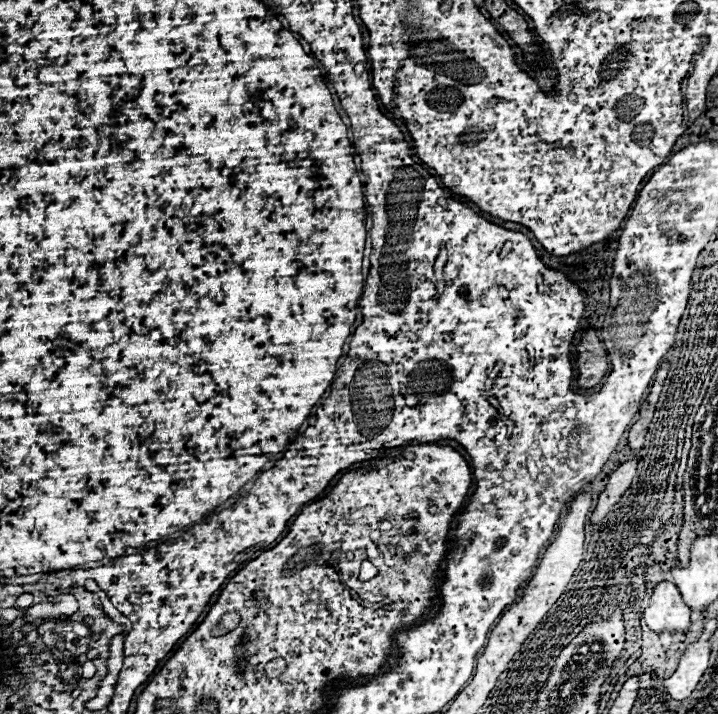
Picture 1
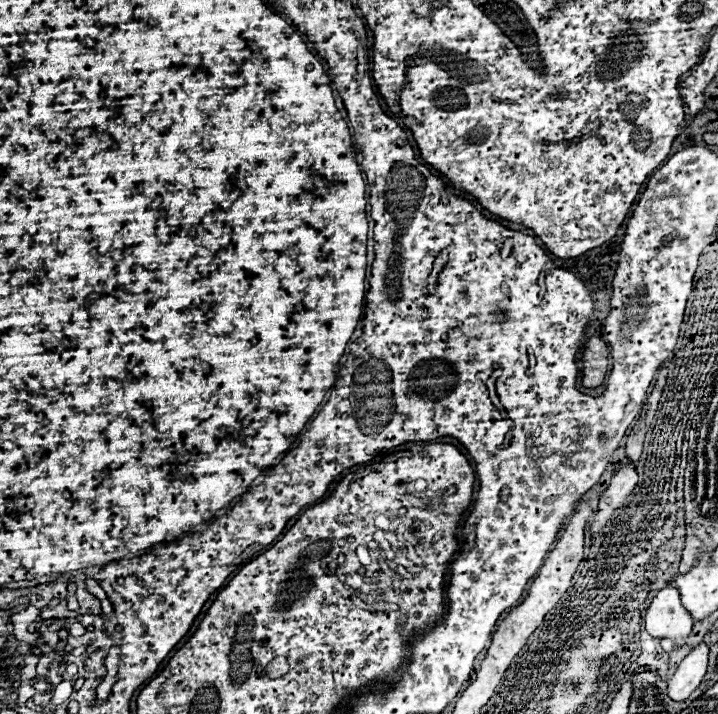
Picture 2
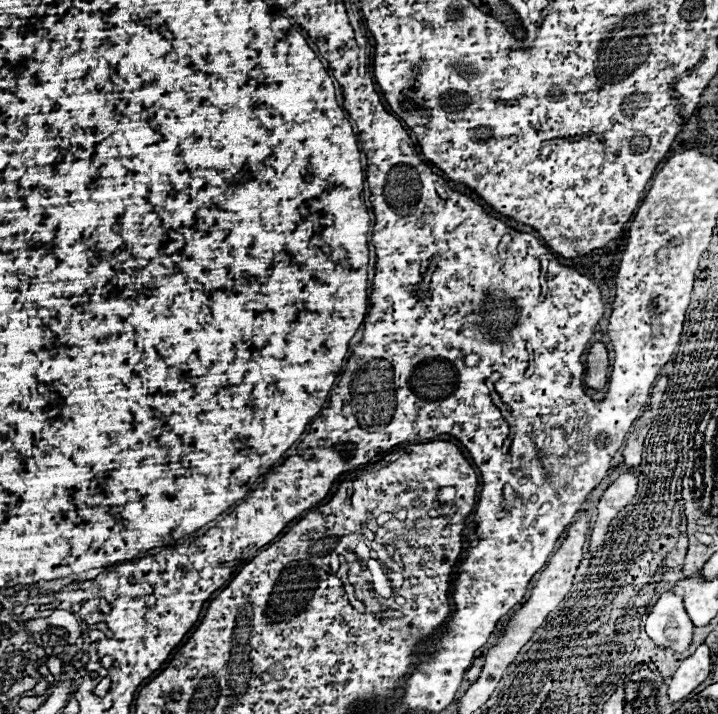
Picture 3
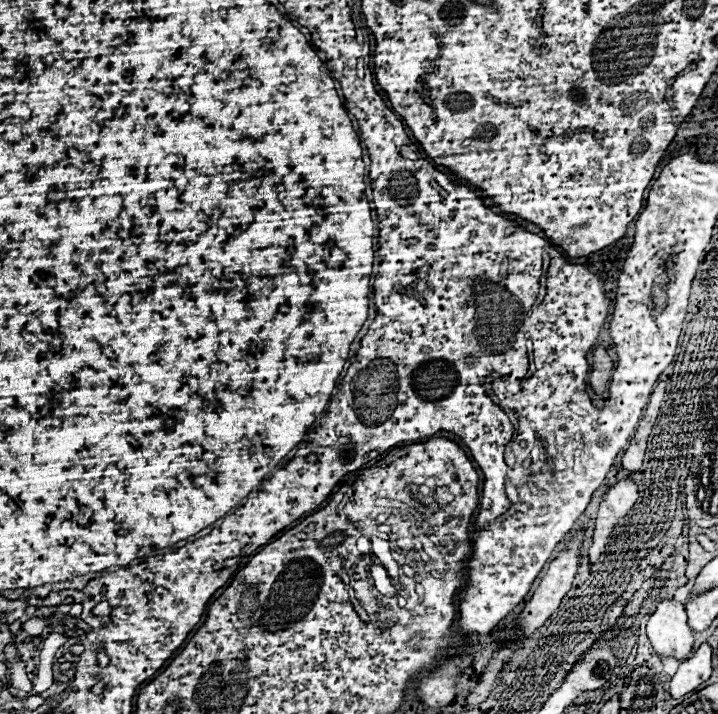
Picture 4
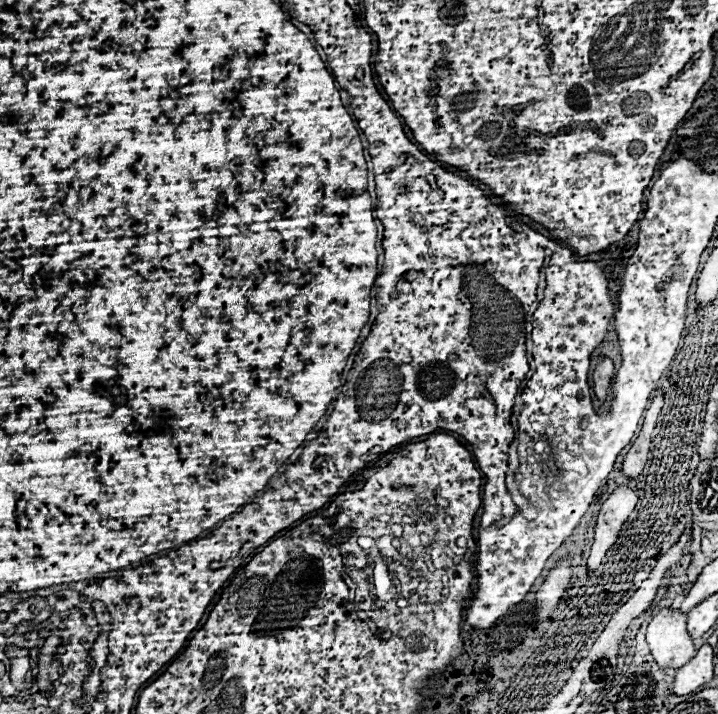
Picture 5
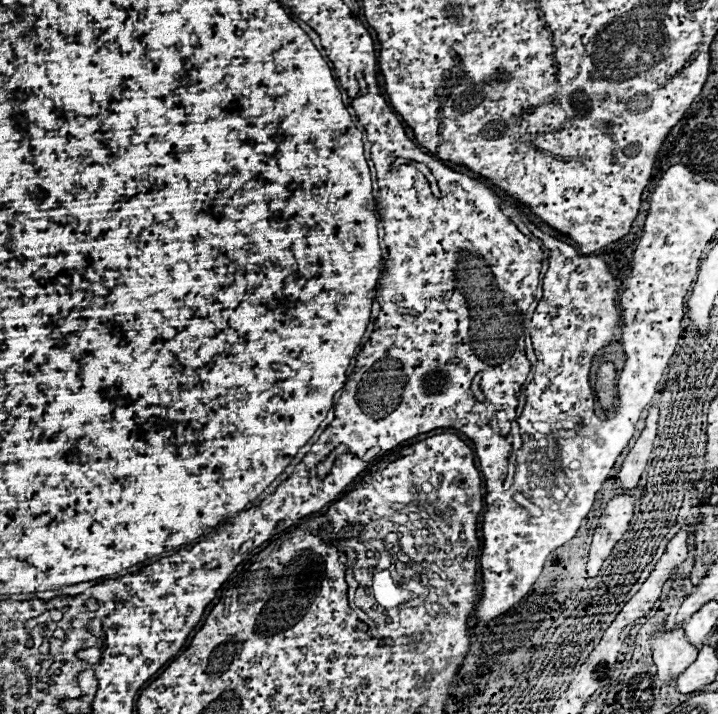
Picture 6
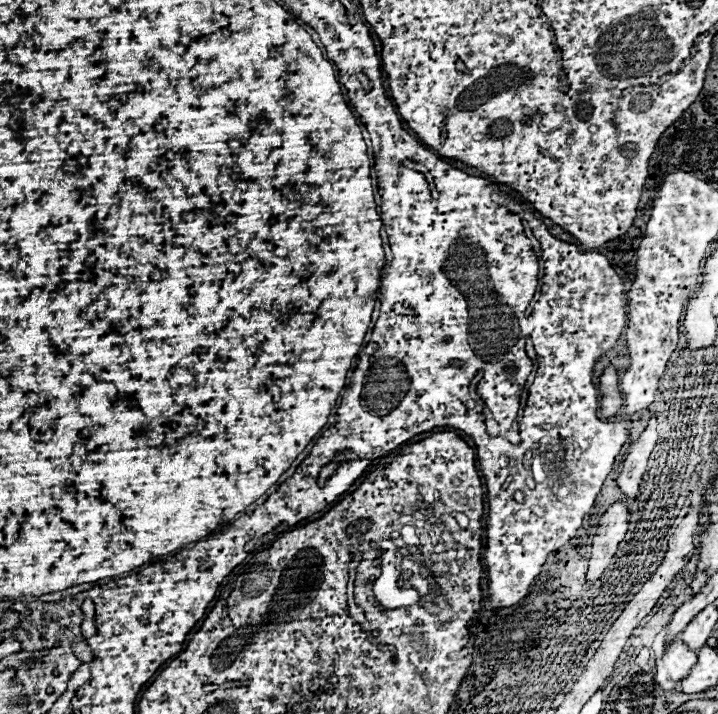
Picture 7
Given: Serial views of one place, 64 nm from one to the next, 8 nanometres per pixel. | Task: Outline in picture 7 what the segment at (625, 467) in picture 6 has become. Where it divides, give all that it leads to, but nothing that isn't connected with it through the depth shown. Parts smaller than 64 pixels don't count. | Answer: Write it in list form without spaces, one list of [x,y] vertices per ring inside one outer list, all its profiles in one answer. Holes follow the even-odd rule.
[[[632,448],[624,460],[624,468],[616,482],[620,490],[628,496],[628,500],[634,500],[638,496],[638,486],[646,472],[650,454],[652,454],[652,448]]]

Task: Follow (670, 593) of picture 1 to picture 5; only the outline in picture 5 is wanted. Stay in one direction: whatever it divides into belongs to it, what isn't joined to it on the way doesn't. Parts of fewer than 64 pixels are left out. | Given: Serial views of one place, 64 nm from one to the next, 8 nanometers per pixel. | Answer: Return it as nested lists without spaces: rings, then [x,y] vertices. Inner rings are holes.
[[[660,608],[652,616],[646,630],[646,638],[658,666],[680,668],[692,660],[696,648],[690,634],[686,632],[686,614],[680,610]]]

